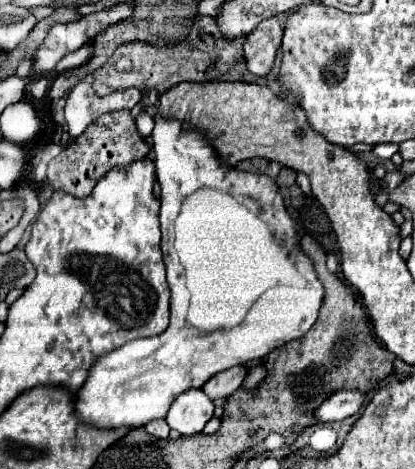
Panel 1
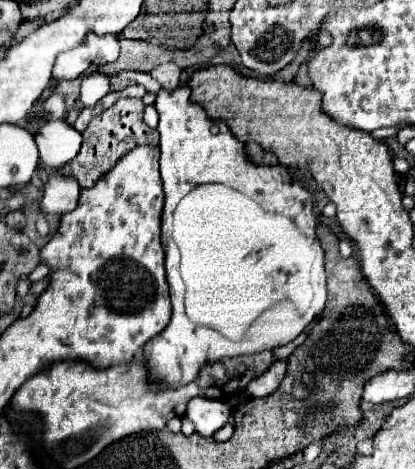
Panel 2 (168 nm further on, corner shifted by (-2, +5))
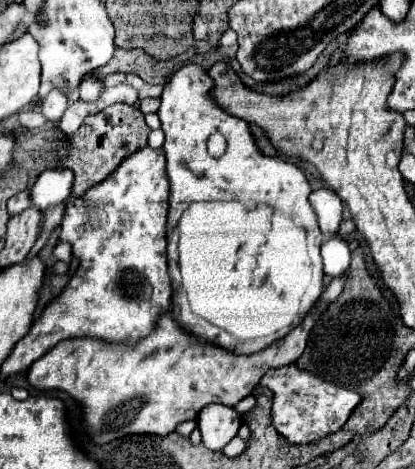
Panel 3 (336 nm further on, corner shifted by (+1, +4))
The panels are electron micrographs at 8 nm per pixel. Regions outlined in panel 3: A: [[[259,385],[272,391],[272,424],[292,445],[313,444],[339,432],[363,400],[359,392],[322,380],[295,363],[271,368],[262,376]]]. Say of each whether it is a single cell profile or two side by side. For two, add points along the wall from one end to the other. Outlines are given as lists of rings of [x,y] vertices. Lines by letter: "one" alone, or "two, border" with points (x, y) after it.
A: one

